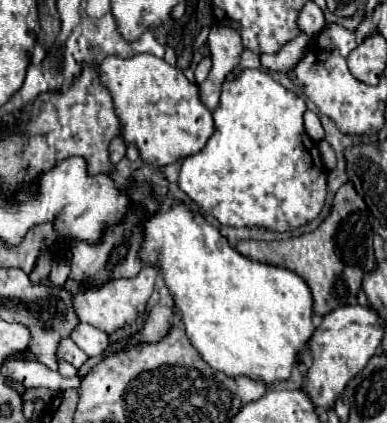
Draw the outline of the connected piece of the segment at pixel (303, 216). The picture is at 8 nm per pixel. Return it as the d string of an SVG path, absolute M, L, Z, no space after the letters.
M241 71L241 79L225 81L217 109L213 111L215 133L207 145L183 159L179 187L221 225L231 227L263 227L271 231L289 231L313 221L327 197L327 169L321 161L317 143L305 133L303 113L305 101L283 85L275 83L269 73Z

